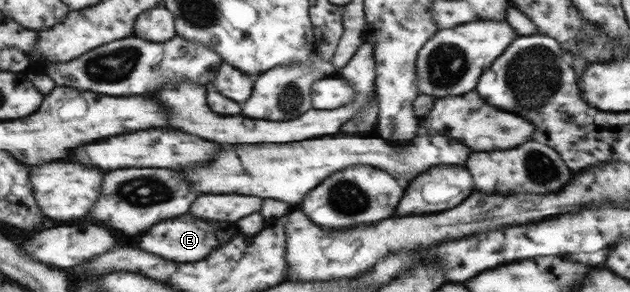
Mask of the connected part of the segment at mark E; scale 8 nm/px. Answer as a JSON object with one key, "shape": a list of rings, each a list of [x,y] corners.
{"shape":[[[185,215],[185,217],[179,217],[179,219],[167,219],[167,221],[151,227],[151,231],[143,233],[141,247],[145,251],[155,253],[155,255],[163,255],[165,259],[171,259],[171,261],[193,263],[193,261],[205,259],[213,249],[221,247],[221,237],[219,237],[221,227],[231,229],[229,225],[213,225],[211,221],[207,223],[203,219],[195,219],[193,215]]]}

